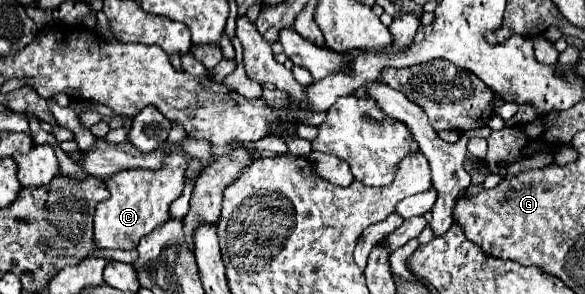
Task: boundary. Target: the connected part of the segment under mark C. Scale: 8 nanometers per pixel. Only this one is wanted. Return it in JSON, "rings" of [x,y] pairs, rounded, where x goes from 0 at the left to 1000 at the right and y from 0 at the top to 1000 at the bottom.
{"rings":[[[285,524],[272,578],[214,578],[186,599],[179,633],[186,673],[166,694],[162,714],[162,830],[166,844],[207,844],[227,850],[234,823],[258,782],[289,748],[289,701],[303,680],[316,633],[320,537],[303,524]]]}

